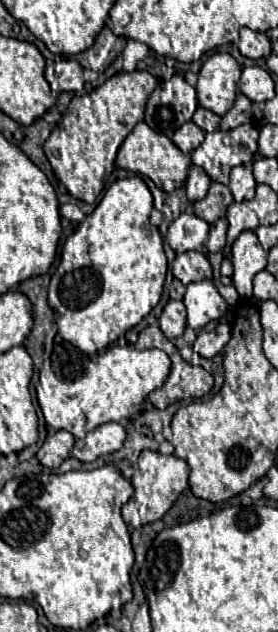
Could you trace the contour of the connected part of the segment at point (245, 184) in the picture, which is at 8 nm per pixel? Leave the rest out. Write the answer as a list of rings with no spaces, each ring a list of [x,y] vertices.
[[[236,166],[230,172],[230,190],[236,202],[244,202],[254,198],[254,190],[256,190],[256,180],[250,168],[246,166]]]

